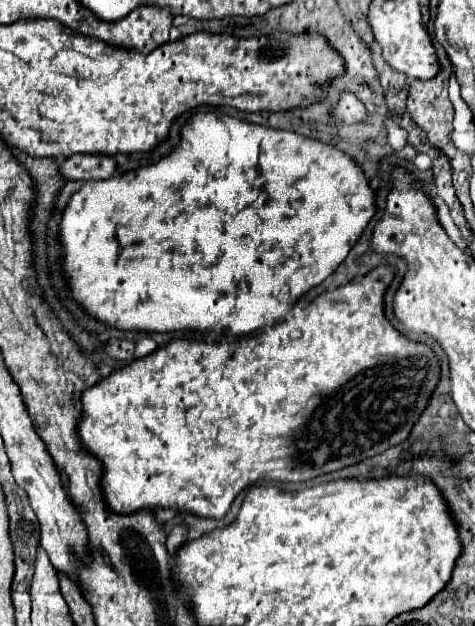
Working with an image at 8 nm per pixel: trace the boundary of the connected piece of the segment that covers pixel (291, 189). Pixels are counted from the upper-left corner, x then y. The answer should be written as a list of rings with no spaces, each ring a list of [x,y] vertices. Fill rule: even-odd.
[[[195,113],[181,131],[179,147],[161,161],[129,171],[121,177],[105,181],[87,181],[73,193],[61,221],[63,265],[71,285],[71,293],[81,307],[95,319],[123,331],[229,331],[231,335],[249,335],[269,321],[269,317],[291,309],[309,289],[321,285],[349,255],[353,245],[363,235],[365,227],[377,213],[375,191],[357,161],[341,149],[291,133],[271,129],[229,117],[225,113]]]

